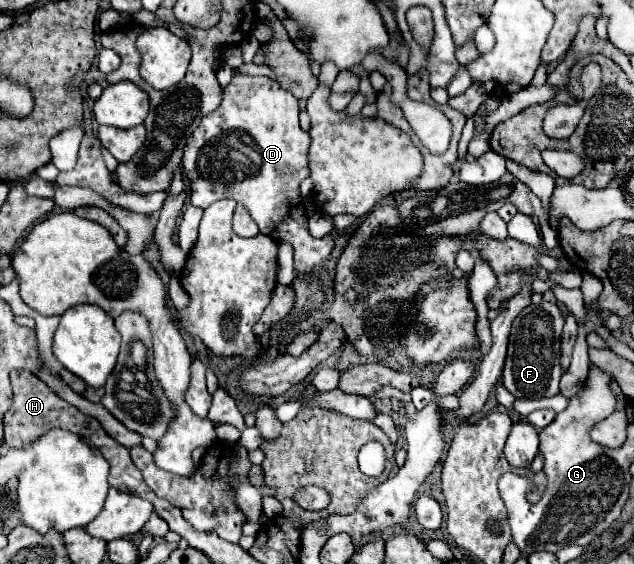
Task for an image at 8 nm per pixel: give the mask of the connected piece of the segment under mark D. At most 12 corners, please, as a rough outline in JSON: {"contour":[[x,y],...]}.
{"contour":[[234,75],[184,147],[194,207],[244,205],[310,273],[298,99]]}

